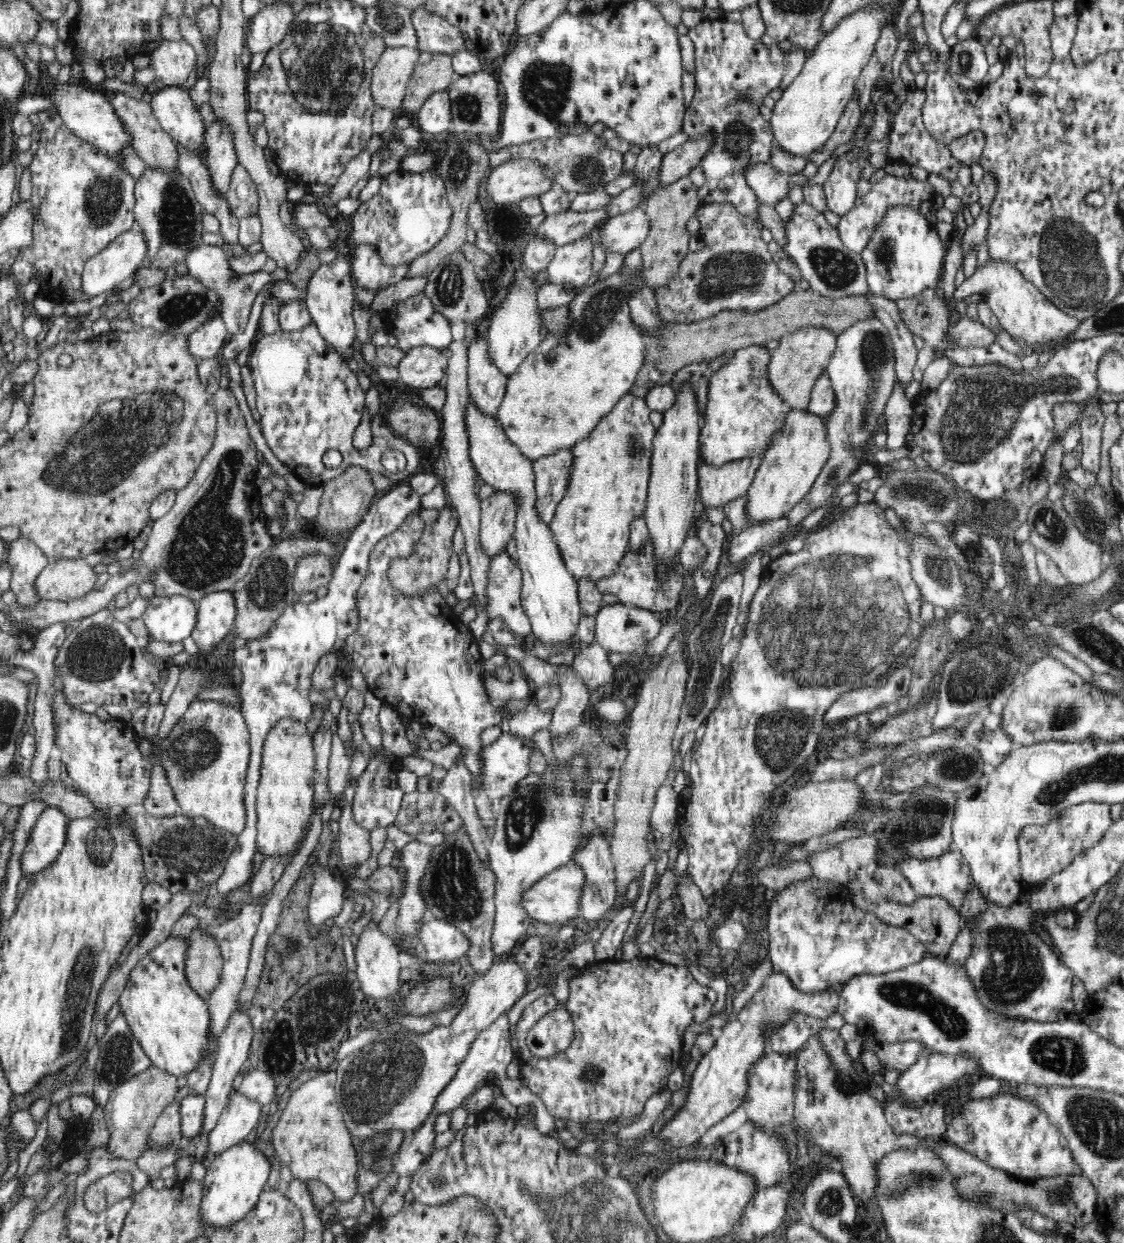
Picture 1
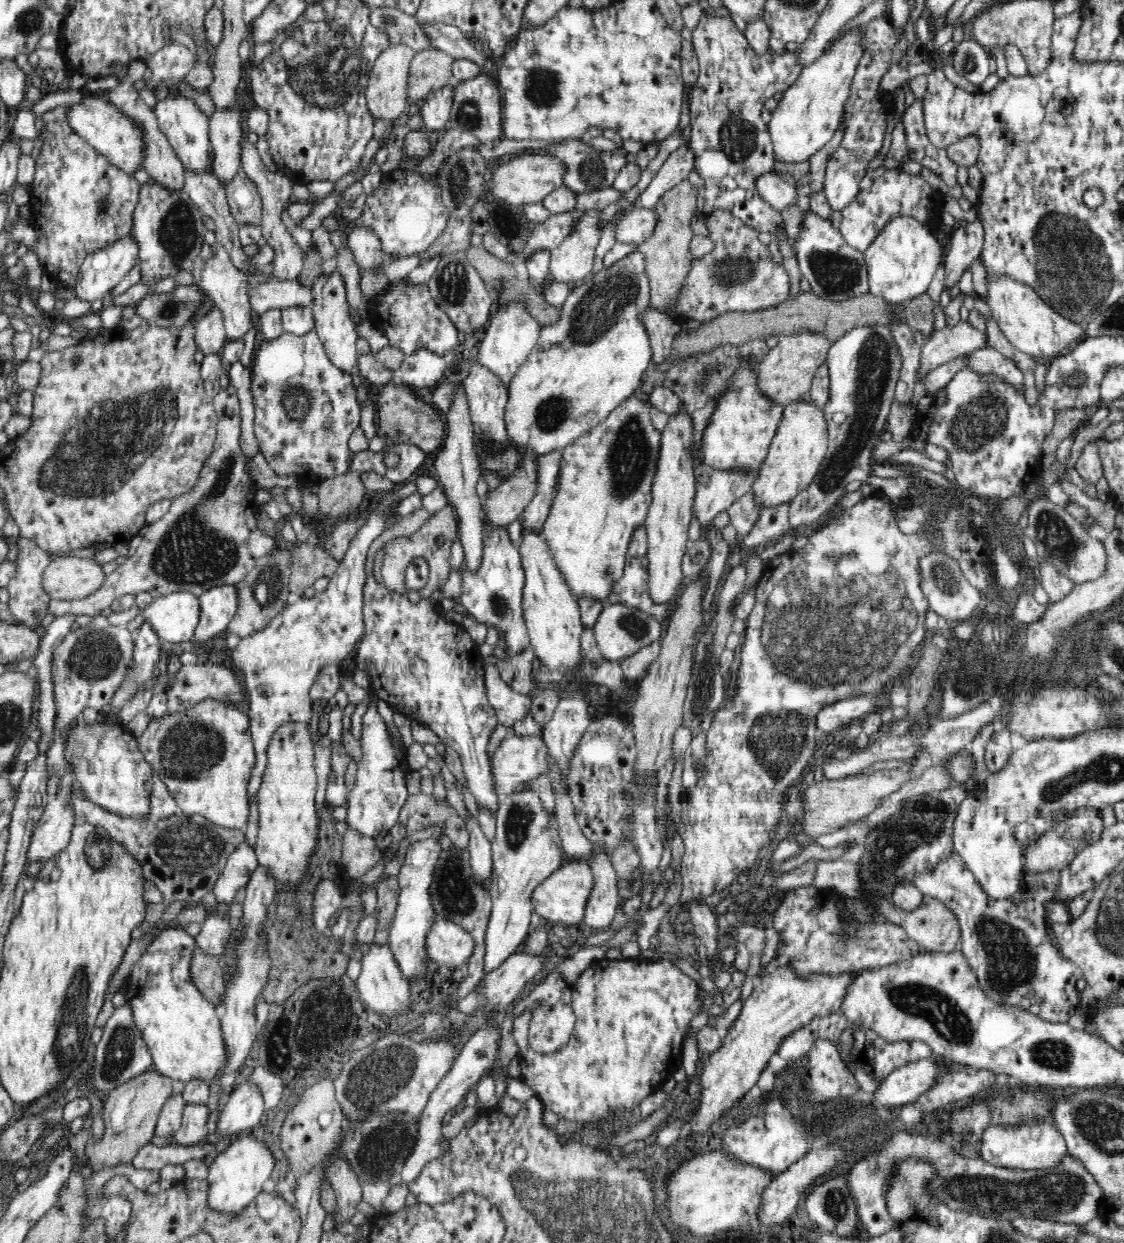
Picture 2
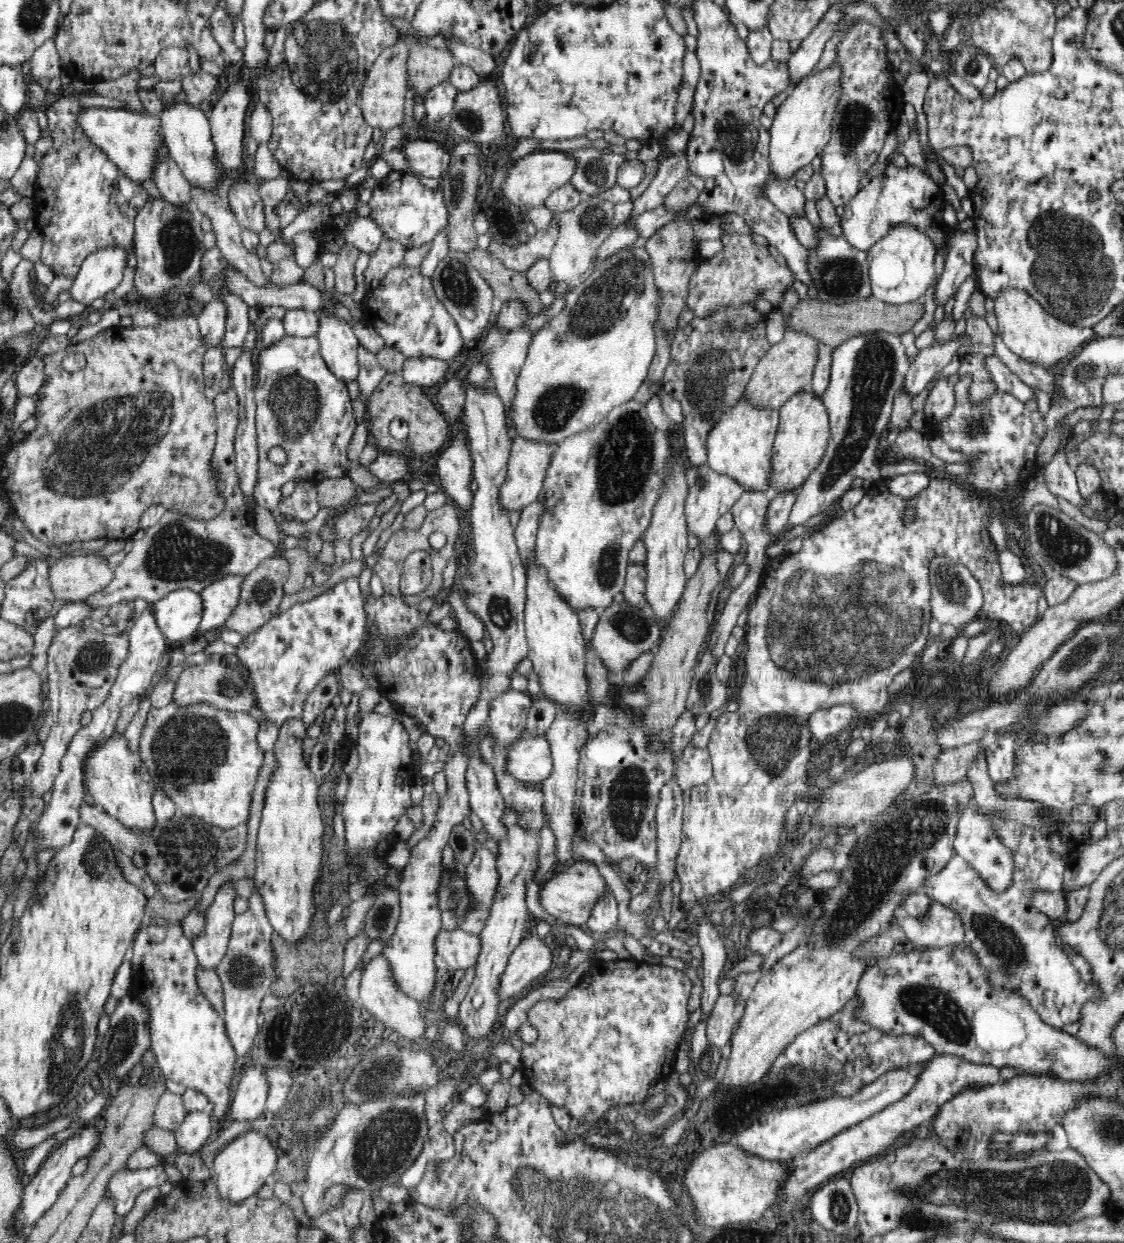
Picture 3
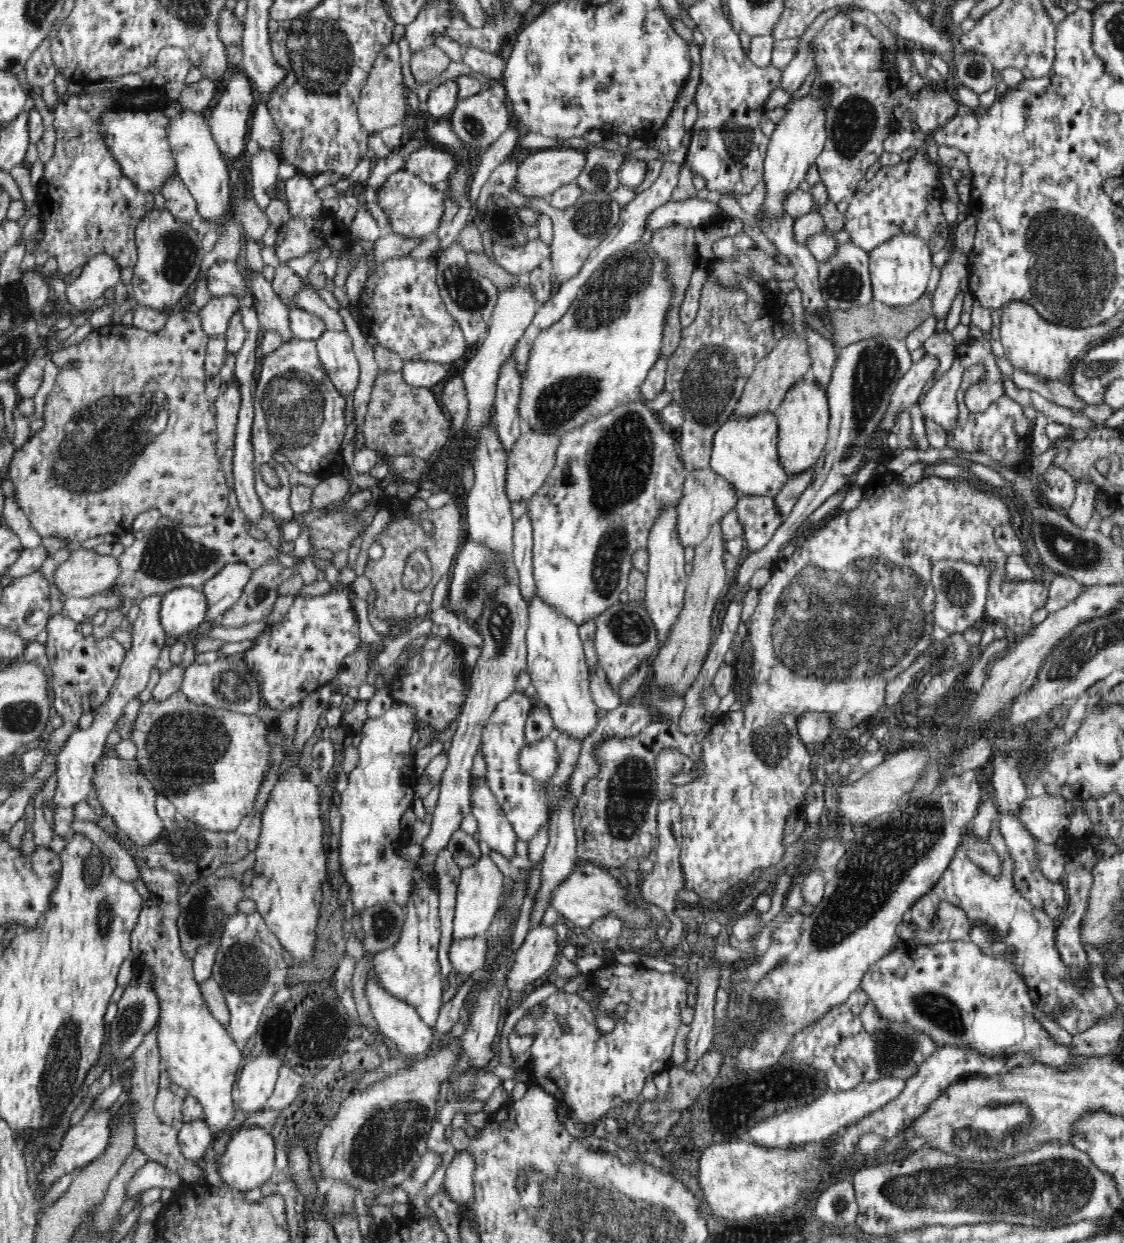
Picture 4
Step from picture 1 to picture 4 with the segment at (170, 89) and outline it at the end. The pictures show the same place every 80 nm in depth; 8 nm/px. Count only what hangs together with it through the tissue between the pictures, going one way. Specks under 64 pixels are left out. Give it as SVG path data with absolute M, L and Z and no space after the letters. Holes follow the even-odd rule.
M184 111L176 118L170 119L166 128L169 142L169 152L176 161L177 174L196 201L197 212L202 218L216 226L216 218L221 215L233 214L233 204L230 199L230 176L228 166L221 157L220 149L211 136L209 125L202 112Z

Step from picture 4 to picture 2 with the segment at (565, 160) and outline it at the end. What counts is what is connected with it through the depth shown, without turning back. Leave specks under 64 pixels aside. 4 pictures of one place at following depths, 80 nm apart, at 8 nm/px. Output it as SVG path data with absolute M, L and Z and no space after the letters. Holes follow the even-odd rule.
M522 154L494 164L490 172L489 188L495 194L495 199L499 202L504 200L513 206L520 206L520 204L540 204L543 198L556 190L562 184L563 166L548 156Z

